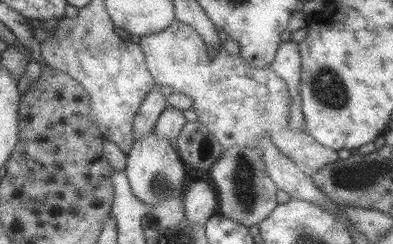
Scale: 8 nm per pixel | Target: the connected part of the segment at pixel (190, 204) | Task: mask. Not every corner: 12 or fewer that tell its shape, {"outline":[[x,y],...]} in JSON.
{"outline":[[192,181],[182,199],[186,220],[204,226],[216,213],[212,185]]}

